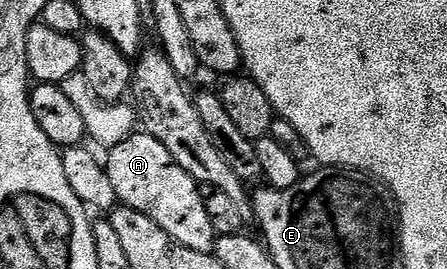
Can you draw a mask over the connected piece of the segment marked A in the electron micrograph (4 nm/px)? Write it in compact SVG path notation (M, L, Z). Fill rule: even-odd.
M136 131L121 143L117 143L106 154L105 166L108 177L113 183L118 200L128 209L149 215L161 231L173 235L181 247L193 247L193 251L214 253L217 234L209 215L205 211L203 189L175 162L173 155L157 143L145 131Z

